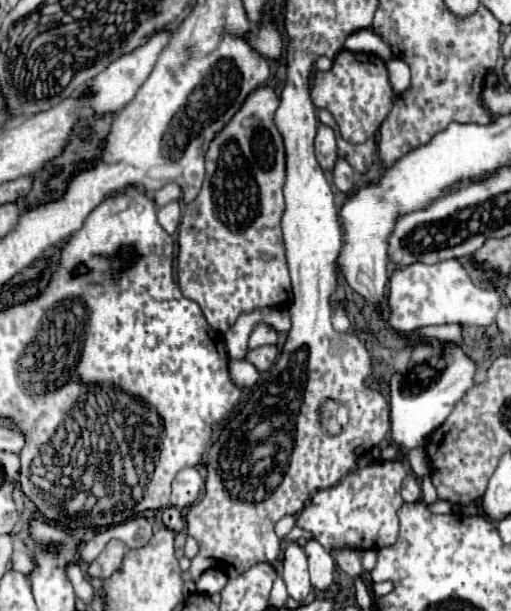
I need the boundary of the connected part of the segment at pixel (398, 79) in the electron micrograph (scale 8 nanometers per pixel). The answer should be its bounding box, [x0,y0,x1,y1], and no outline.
[386,59,410,93]

